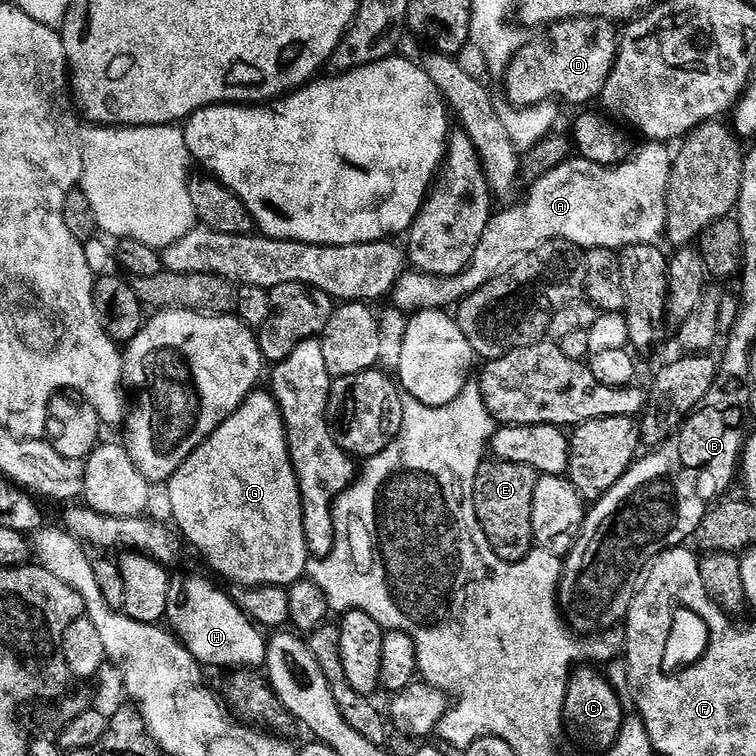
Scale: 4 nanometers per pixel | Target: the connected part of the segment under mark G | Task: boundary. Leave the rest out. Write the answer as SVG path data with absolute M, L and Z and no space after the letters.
M257 390L250 393L242 402L242 406L238 406L238 410L234 414L230 414L230 418L226 418L226 422L219 424L214 430L214 434L210 434L210 438L206 438L206 442L202 442L202 446L198 446L198 450L194 450L194 454L190 454L190 458L186 458L186 462L182 462L182 466L178 466L172 479L167 481L167 486L170 490L175 526L177 525L184 531L185 538L204 555L205 562L222 579L229 580L232 584L240 584L236 586L245 589L265 588L267 584L291 586L305 575L310 555L306 546L306 534L303 532L302 498L296 471L288 453L288 435L284 429L284 419L276 397L272 395L271 391Z

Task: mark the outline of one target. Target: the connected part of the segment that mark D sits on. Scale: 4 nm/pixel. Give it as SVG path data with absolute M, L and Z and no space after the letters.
M579 16L578 18L574 18L573 20L561 20L549 27L547 29L548 32L548 40L544 40L541 44L530 44L528 43L521 47L520 51L516 53L516 57L512 59L512 65L508 68L506 73L506 81L508 80L508 88L513 92L516 96L521 96L521 101L524 102L548 102L555 98L557 101L565 100L568 104L584 104L580 106L588 106L592 99L603 97L604 87L606 86L606 82L610 78L610 74L614 70L614 66L616 65L616 55L620 53L620 41L621 37L616 36L616 28L617 25L613 23L611 20L607 20L606 18L594 18L593 16Z

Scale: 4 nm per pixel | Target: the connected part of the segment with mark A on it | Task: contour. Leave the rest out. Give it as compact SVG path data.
M644 142L644 145L641 148L639 145L623 164L614 164L611 168L583 158L565 160L563 164L559 164L535 181L529 187L532 189L529 190L528 197L521 204L516 204L505 212L497 211L493 215L482 234L482 242L478 242L478 250L474 250L474 258L461 272L453 276L435 276L415 270L405 271L390 293L391 303L407 314L428 309L451 309L470 294L474 294L474 290L486 286L486 282L492 281L513 260L551 240L565 240L585 250L619 250L631 244L656 244L659 236L661 239L666 232L666 198L674 159L673 153L668 153L668 148L669 145L664 142Z

